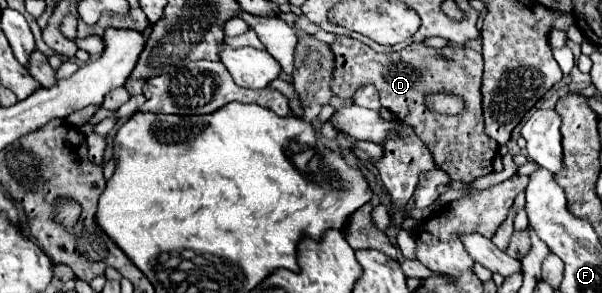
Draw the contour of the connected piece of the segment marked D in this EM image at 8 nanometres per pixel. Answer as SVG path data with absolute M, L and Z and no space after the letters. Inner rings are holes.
M337 37L331 47L337 59L331 89L337 97L353 99L355 91L361 85L373 83L379 91L381 105L395 113L399 121L409 123L417 131L421 141L431 149L435 165L449 173L453 181L469 183L475 177L493 171L497 141L491 141L491 137L487 137L483 131L483 111L479 97L479 85L483 75L481 53L455 45L447 45L437 51L425 47L423 43L411 43L409 47L395 53L377 53L369 45L351 37ZM439 55L445 55L449 59L439 59ZM429 91L449 91L461 95L467 105L465 113L459 117L445 117L425 109L423 95Z

